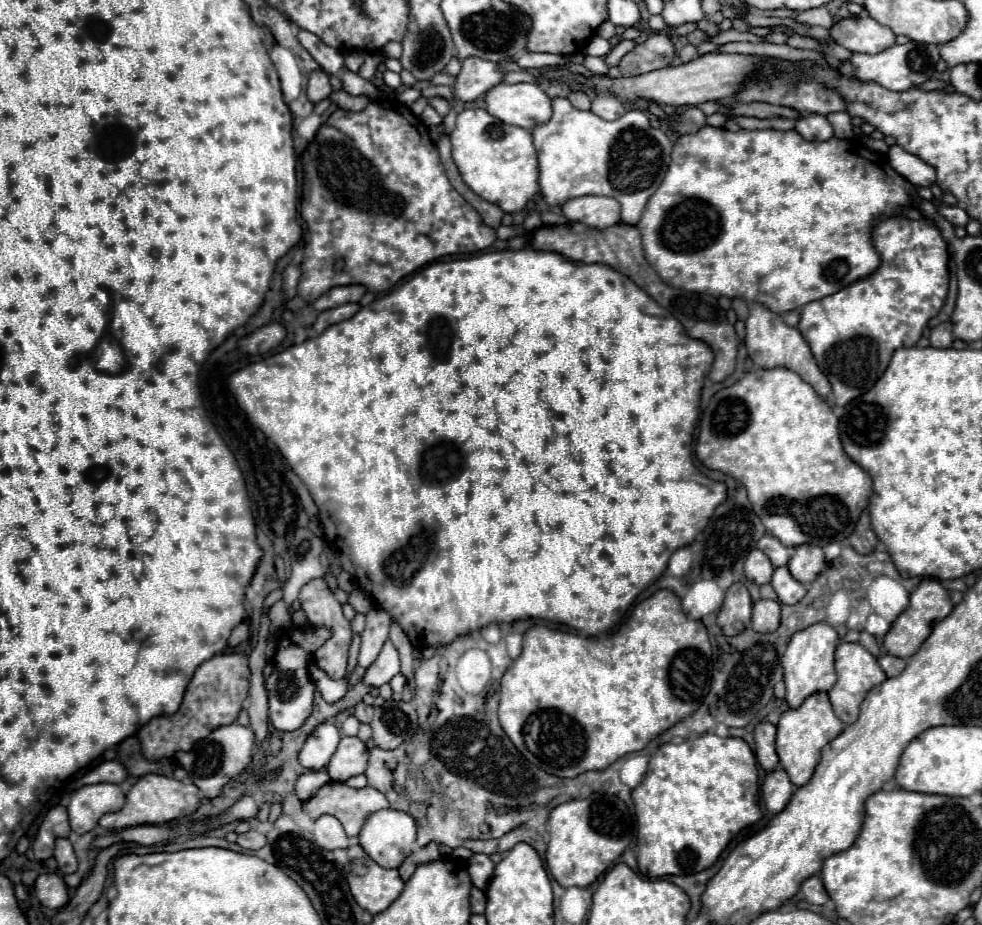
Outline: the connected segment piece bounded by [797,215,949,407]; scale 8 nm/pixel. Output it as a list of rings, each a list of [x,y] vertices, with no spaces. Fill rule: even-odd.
[[[901,215],[879,219],[873,227],[871,241],[881,257],[881,265],[871,275],[843,287],[829,297],[811,301],[799,311],[801,319],[797,329],[811,345],[819,369],[825,373],[833,387],[833,403],[841,407],[851,399],[867,393],[875,385],[875,381],[887,369],[887,363],[891,361],[895,349],[913,347],[919,341],[923,327],[931,317],[939,313],[949,293],[949,251],[933,217],[923,217],[919,221]]]

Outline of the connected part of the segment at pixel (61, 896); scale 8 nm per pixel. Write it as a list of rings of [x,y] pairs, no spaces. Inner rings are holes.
[[[47,873],[47,875],[37,877],[35,895],[49,909],[61,909],[69,901],[67,887],[65,887],[63,879],[59,875],[55,875],[55,873]]]

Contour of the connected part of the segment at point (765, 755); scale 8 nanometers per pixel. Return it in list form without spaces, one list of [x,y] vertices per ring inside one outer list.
[[[767,721],[755,727],[755,755],[765,771],[773,771],[779,767],[779,759],[775,753],[775,733],[777,727]]]

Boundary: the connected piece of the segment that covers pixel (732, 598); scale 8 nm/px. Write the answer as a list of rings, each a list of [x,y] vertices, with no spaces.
[[[733,583],[727,589],[725,603],[717,615],[717,623],[725,635],[739,635],[751,623],[753,601],[743,583]]]

